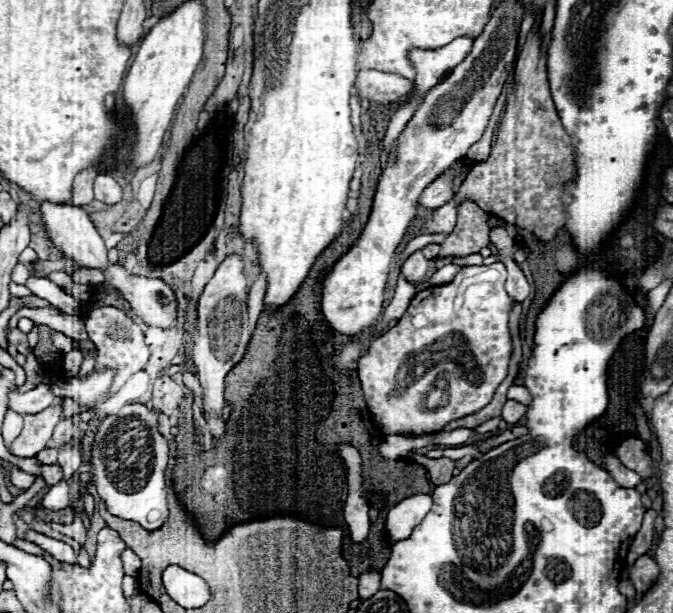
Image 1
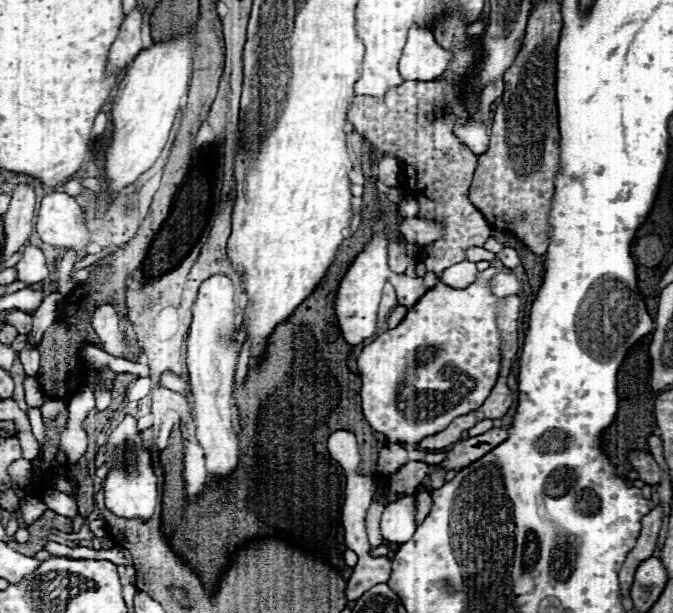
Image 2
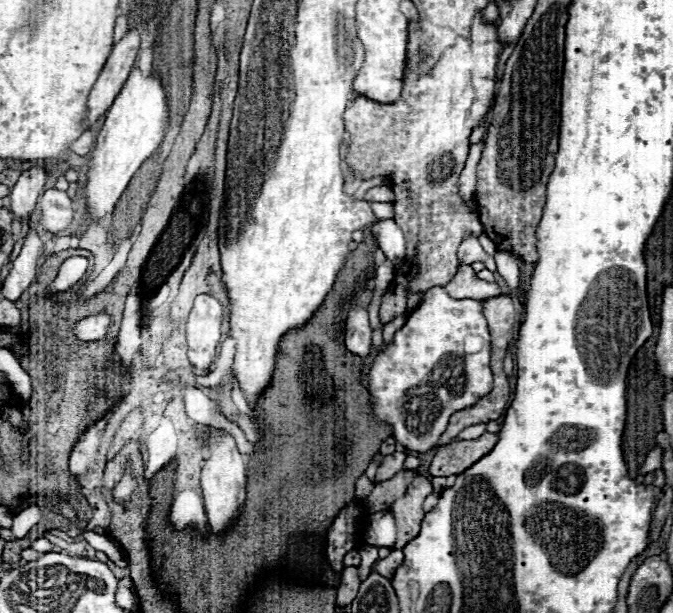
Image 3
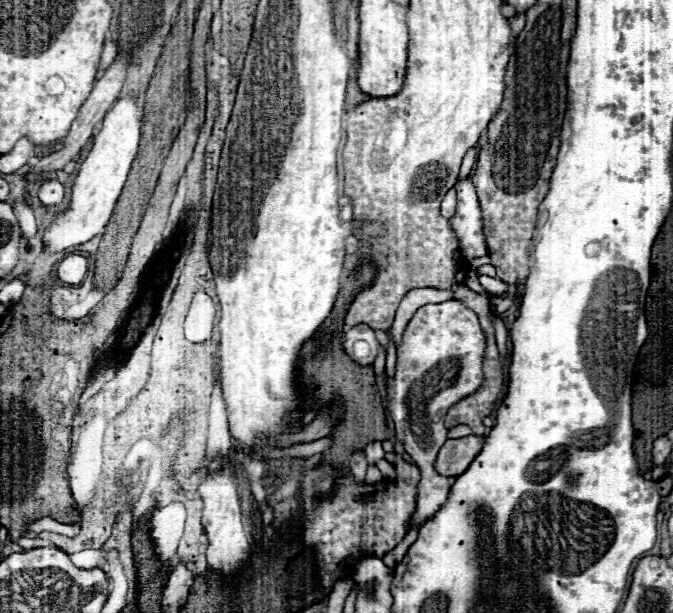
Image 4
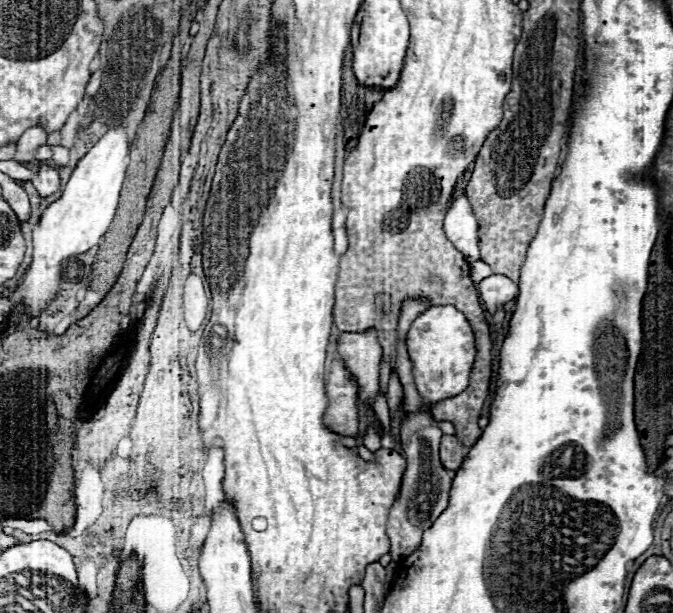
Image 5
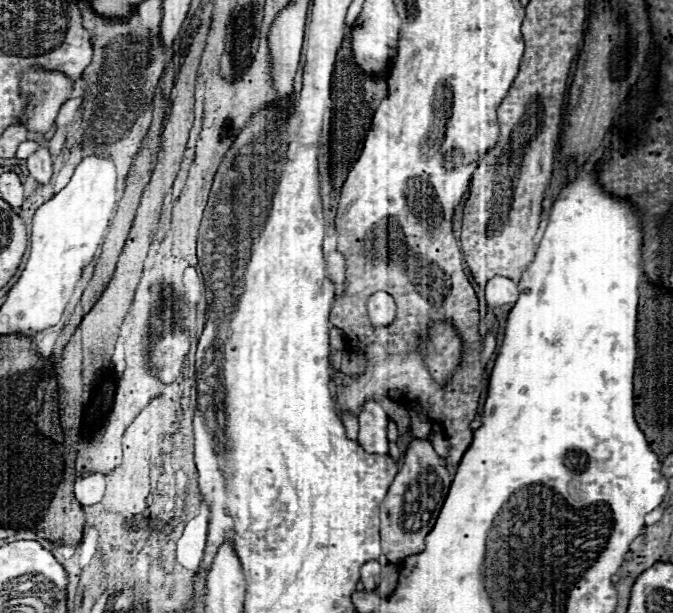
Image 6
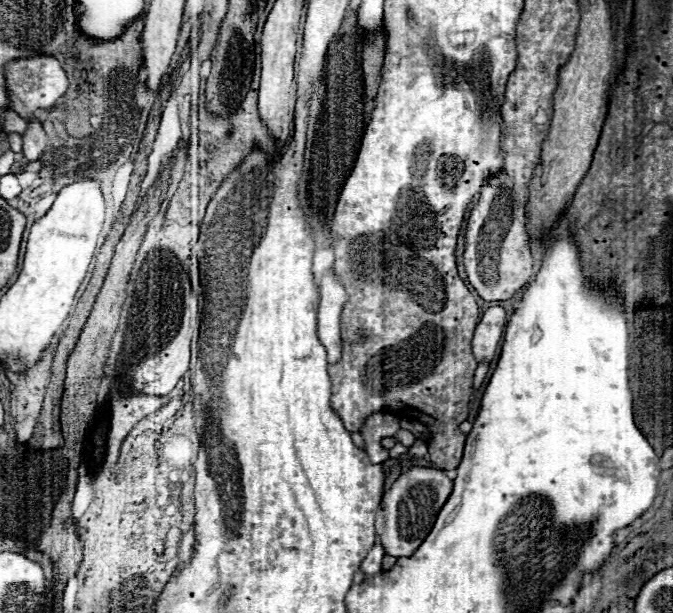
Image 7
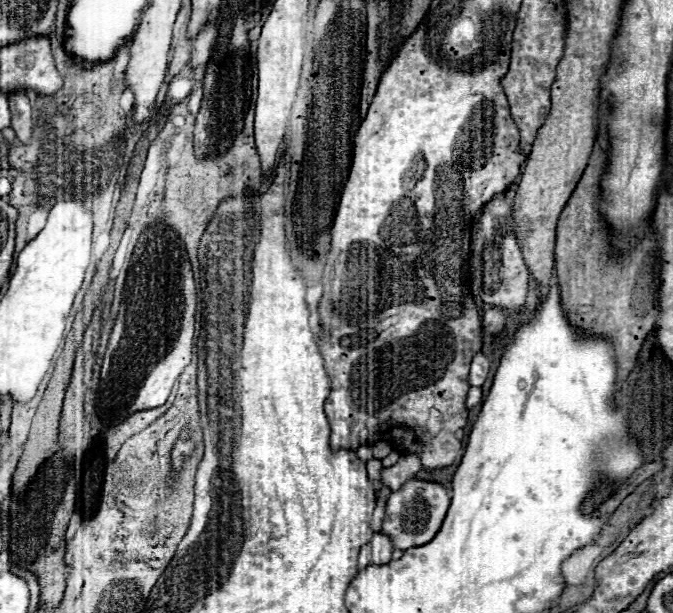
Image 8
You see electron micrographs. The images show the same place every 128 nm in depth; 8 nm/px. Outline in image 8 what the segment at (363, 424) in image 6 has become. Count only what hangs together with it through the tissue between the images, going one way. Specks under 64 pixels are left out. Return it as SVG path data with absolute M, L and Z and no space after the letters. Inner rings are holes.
M368 460L366 466L368 466L368 476L370 476L372 486L376 488L376 492L382 490L384 488L384 484L382 484L382 462L380 460Z

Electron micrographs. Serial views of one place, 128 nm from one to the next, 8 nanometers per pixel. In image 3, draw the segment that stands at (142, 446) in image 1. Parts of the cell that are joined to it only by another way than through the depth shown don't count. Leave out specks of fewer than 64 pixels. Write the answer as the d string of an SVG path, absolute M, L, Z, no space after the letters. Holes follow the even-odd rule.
M126 474L126 476L116 484L116 488L114 488L114 498L120 500L120 502L128 500L128 498L132 496L132 492L134 492L136 486L138 486L136 480L134 480L130 474Z

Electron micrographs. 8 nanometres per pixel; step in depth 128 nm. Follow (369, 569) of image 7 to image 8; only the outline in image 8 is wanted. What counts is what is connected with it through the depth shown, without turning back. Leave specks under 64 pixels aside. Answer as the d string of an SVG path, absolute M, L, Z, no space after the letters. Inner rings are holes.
M386 534L372 536L372 564L386 564L390 562L394 552L394 542Z

